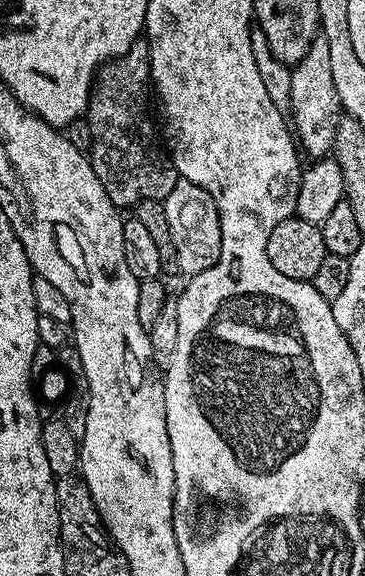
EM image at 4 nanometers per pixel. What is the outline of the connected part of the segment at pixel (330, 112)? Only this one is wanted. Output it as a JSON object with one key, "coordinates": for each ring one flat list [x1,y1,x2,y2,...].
{"coordinates":[[318,36,308,48,304,60,290,71,289,113,294,113,292,126,296,131,301,149,311,154,311,159,327,157,334,149,336,128,344,117,342,102,336,92,336,83,332,80,332,64,328,61,328,44]]}

